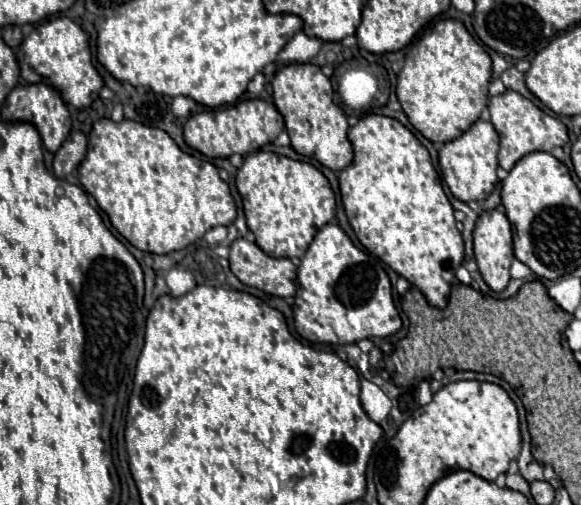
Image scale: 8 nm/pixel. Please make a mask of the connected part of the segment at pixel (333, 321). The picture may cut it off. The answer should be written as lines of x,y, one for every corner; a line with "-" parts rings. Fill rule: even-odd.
338,224
320,228
298,266
298,290
292,306
296,332
308,342
324,344
352,344
362,338
384,338
398,332
402,320
382,266
382,260
356,248

